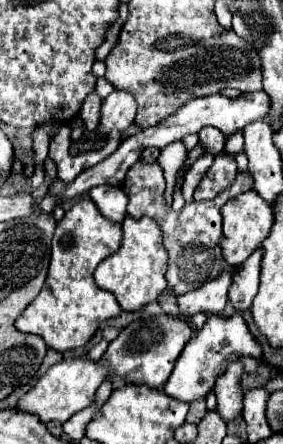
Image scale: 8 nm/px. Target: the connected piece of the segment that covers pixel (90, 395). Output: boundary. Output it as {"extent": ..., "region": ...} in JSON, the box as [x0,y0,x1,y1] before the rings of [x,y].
{"extent":[17,359,107,425],"region":[[[87,359],[61,361],[53,367],[49,367],[47,373],[37,381],[37,385],[17,401],[17,409],[39,415],[41,423],[45,423],[45,425],[51,421],[65,423],[71,415],[75,415],[77,411],[81,411],[93,403],[95,391],[103,383],[105,373],[107,371],[103,371],[97,363],[87,361]]]}

